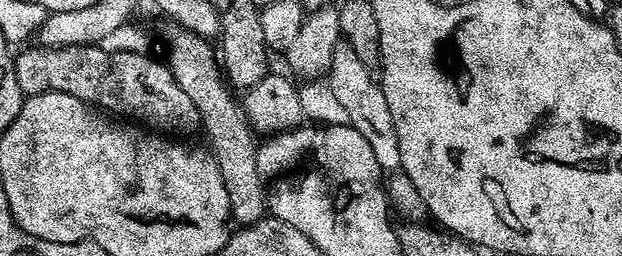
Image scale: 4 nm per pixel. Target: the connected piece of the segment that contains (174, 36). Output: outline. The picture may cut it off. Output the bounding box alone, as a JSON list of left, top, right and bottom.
[163,24,268,227]

